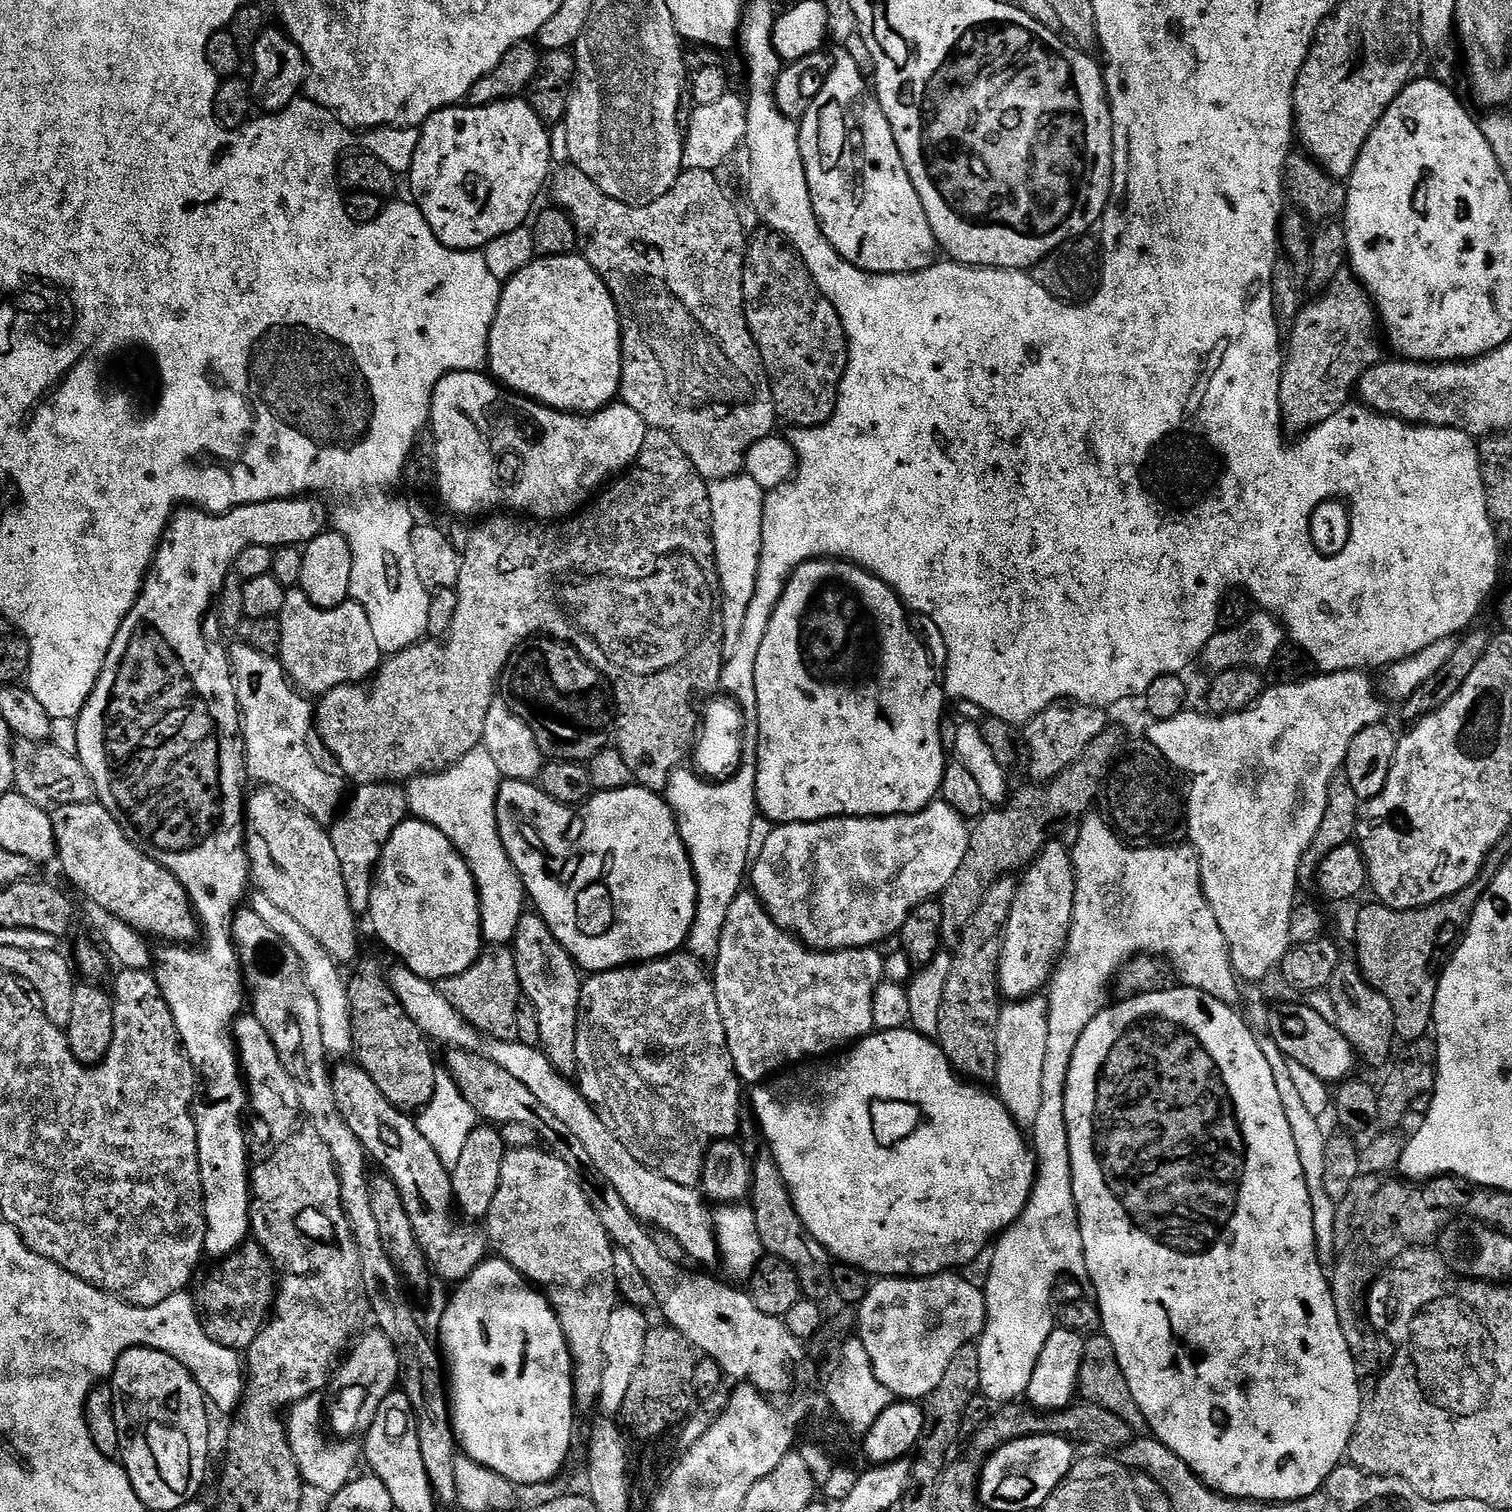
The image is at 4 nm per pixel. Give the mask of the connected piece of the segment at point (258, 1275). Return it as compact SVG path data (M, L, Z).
M245 1242L223 1257L220 1264L194 1292L200 1321L214 1342L227 1348L247 1350L268 1323L276 1303L278 1269L261 1244Z

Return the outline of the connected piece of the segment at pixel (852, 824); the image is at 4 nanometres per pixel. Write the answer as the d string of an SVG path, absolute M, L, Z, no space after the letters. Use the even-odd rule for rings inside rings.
M933 802L928 807L922 809L920 812L912 812L909 816L841 816L830 820L815 820L814 822L806 822L805 824L781 824L771 829L773 832L769 834L764 840L764 845L759 845L758 851L754 856L754 863L750 868L750 884L754 889L764 907L771 913L773 920L781 927L791 930L799 939L803 940L809 947L817 950L835 951L841 948L871 948L873 946L880 946L883 940L888 940L892 935L903 933L904 923L906 918L910 918L910 914L920 904L926 903L928 900L939 897L943 893L944 888L950 882L950 878L954 878L954 874L958 874L958 866L962 866L962 858L966 858L966 850L968 849L968 838L970 835L970 824L964 816L956 812L951 805L943 802Z

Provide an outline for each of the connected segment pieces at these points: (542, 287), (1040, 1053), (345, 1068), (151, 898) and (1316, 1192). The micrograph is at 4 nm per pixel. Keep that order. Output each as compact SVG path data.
M580 254L564 256L540 256L532 259L524 269L518 270L503 285L500 293L500 306L496 311L496 317L492 323L490 338L488 339L487 367L492 368L491 375L505 389L513 388L524 396L529 396L529 401L543 404L545 408L555 408L557 412L565 414L591 414L607 408L620 396L620 376L624 373L622 363L622 329L620 327L620 312L616 309L616 300L612 297L612 291L605 284L604 279L592 269L592 263L584 259Z
M1035 994L1023 1000L1008 1002L1001 1007L996 1031L998 1071L995 1091L1021 1129L1031 1130L1042 1111L1042 1074L1046 1066L1046 1038L1048 1037L1048 1002Z
M340 1062L337 1068L331 1069L334 1096L340 1113L365 1150L376 1148L375 1163L377 1160L384 1167L381 1169L396 1184L419 1247L423 1248L435 1275L445 1276L453 1282L466 1279L477 1266L484 1263L490 1252L490 1241L483 1231L456 1232L456 1220L452 1217L454 1197L451 1171L422 1136L417 1121L405 1109L392 1105L390 1098L378 1090L378 1082L370 1078L367 1070L356 1062L344 1063L348 1062Z
M91 802L86 804L74 804L74 805L62 805L57 807L55 811L51 813L52 825L55 828L56 834L56 847L58 851L58 861L64 867L64 872L93 900L94 903L98 904L100 907L105 908L108 914L113 917L126 922L130 927L136 929L137 932L141 934L149 934L148 932L153 932L156 936L161 936L164 942L192 942L192 940L197 935L198 937L202 932L202 925L193 909L192 899L188 897L188 891L185 890L182 882L176 878L176 875L169 868L164 868L163 865L159 864L151 855L145 854L142 851L141 845L137 843L135 839L126 831L125 825L121 823L117 817L113 816L110 810L106 810L104 805L99 802Z
M1284 1058L1272 1060L1272 1069L1274 1078L1278 1082L1278 1094L1282 1098L1282 1110L1286 1110L1286 1122L1290 1122L1290 1134L1294 1134L1294 1146L1298 1146L1298 1158L1302 1162L1304 1177L1310 1190L1312 1199L1312 1209L1314 1210L1314 1230L1316 1231L1316 1253L1320 1255L1320 1265L1325 1270L1330 1270L1336 1259L1332 1244L1332 1212L1337 1205L1329 1198L1324 1185L1324 1175L1326 1174L1326 1146L1328 1145L1328 1136L1326 1132L1320 1129L1321 1121L1310 1110L1306 1110L1305 1103L1302 1102L1301 1095L1298 1094L1298 1086L1290 1078L1288 1069L1289 1061Z

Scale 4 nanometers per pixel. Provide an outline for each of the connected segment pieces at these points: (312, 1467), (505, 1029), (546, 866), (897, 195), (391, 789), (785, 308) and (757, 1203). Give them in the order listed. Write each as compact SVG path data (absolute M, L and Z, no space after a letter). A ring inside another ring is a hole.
M323 1395L308 1396L292 1405L286 1416L288 1440L291 1442L294 1456L300 1467L300 1474L304 1477L305 1485L309 1489L317 1488L320 1492L335 1494L344 1489L353 1479L352 1471L356 1468L356 1459L362 1456L361 1449L344 1448L340 1456L324 1441L324 1428L326 1432L326 1400Z
M485 947L470 970L439 981L438 987L450 1004L485 1036L493 1036L495 1040L517 1039L516 1015L520 1012L522 993L516 969L516 953L511 947Z
M504 780L498 790L496 817L506 854L515 866L531 903L532 900L536 903L535 911L548 923L554 938L585 973L609 972L612 968L623 968L645 960L659 960L661 956L681 951L687 945L688 936L692 932L692 923L696 917L696 899L698 898L696 872L692 869L688 847L684 844L684 839L680 837L680 827L676 824L672 807L668 805L667 799L661 793L659 796L656 792L659 791L648 786L619 788L609 792L597 791L584 803L573 806L550 798L539 786L527 780Z
M840 50L837 56L834 56L832 73L826 78L826 82L822 86L822 90L818 94L818 98L814 98L814 102L810 106L810 110L806 110L803 120L799 121L800 130L800 149L802 150L802 162L806 170L806 182L810 186L810 194L812 195L812 205L814 206L814 214L820 223L820 229L824 231L824 236L832 243L834 250L846 262L850 262L856 268L861 268L864 272L921 272L924 268L928 268L937 259L938 245L936 236L932 233L930 222L926 218L926 210L922 206L922 202L918 198L918 190L914 190L914 182L910 178L910 174L904 165L902 154L896 145L896 139L892 133L890 122L886 118L886 114L880 108L880 102L876 99L873 89L864 81L861 65L856 64L854 57L847 51Z
M399 783L362 784L355 790L357 792L353 794L348 809L346 809L346 804L343 811L335 817L336 825L331 825L330 835L342 866L352 907L357 913L364 914L368 910L372 881L376 875L382 850L386 846L386 842L390 842L390 834L394 834L394 830L398 830L398 826L403 820L409 819L410 813L407 791Z
M767 226L761 228L761 232L751 233L748 242L748 253L744 255L744 313L748 319L748 328L756 339L756 345L760 348L760 356L764 360L764 367L768 369L779 419L781 421L789 420L789 425L797 428L814 428L817 424L825 424L836 409L836 398L840 394L840 383L844 377L844 371L848 368L848 335L844 332L838 310L824 297L823 292L814 282L806 262L799 256L790 241L784 236L784 233L773 232Z
M764 1154L761 1160L757 1159L752 1166L752 1194L750 1203L754 1210L754 1218L758 1222L758 1234L764 1243L764 1251L769 1256L777 1256L786 1262L798 1274L800 1279L800 1291L807 1299L817 1302L823 1301L823 1296L833 1291L832 1269L833 1257L810 1234L810 1230L802 1222L802 1218L796 1213L796 1207L792 1201L792 1195L788 1193L788 1184L782 1178L776 1161L771 1155Z

